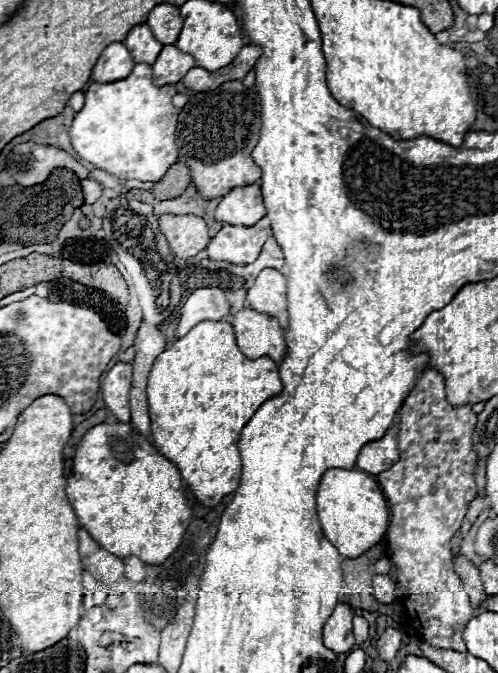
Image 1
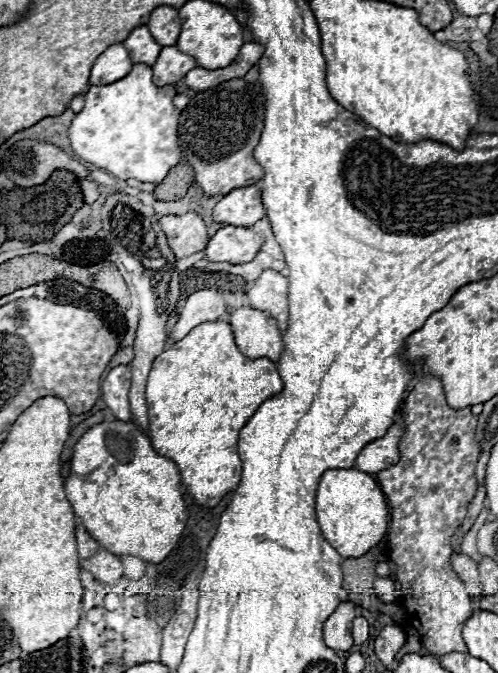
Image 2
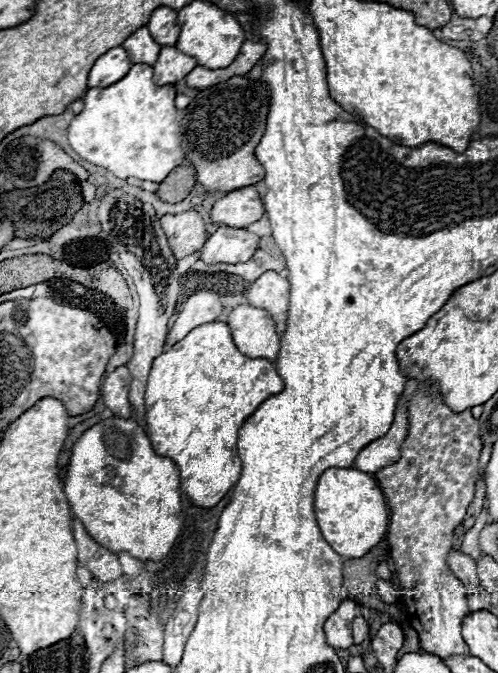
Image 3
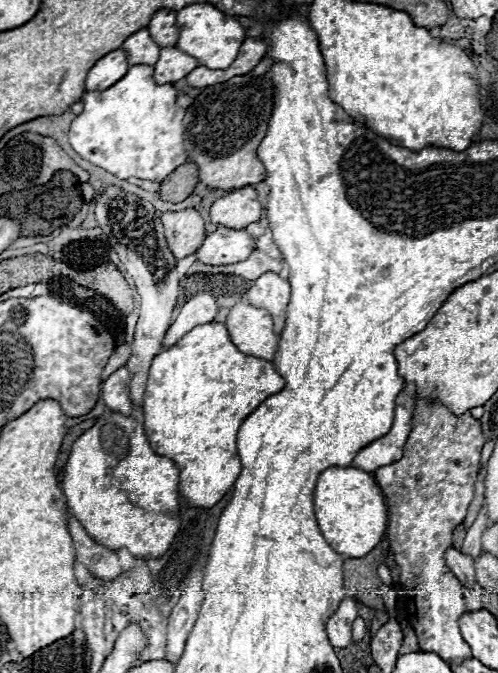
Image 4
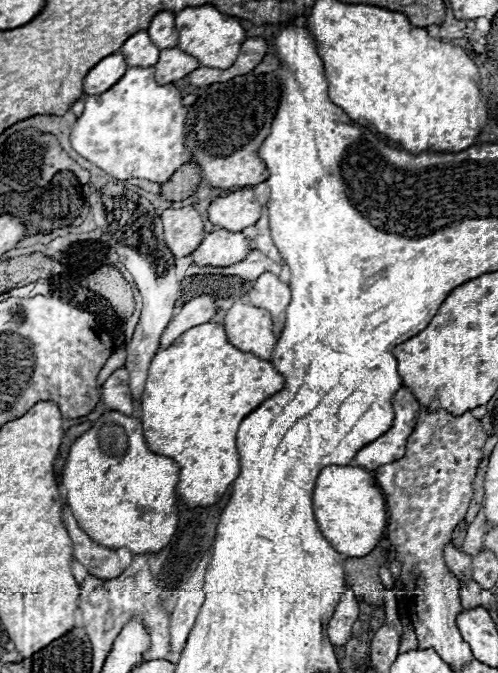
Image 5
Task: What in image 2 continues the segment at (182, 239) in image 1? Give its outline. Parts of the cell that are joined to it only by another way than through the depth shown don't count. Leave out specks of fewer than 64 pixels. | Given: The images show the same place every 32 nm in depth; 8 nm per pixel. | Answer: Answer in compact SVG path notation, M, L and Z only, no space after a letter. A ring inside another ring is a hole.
M186 212L180 216L176 214L162 216L160 226L176 258L192 256L206 246L208 232L206 232L204 220L196 212Z

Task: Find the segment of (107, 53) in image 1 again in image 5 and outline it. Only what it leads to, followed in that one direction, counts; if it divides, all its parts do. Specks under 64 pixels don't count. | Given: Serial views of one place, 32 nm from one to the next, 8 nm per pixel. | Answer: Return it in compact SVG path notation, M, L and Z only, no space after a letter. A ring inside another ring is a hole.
M120 52L106 56L104 60L100 60L84 78L84 86L82 86L82 94L84 96L94 96L94 94L102 94L108 88L112 88L126 72L126 62L124 56Z

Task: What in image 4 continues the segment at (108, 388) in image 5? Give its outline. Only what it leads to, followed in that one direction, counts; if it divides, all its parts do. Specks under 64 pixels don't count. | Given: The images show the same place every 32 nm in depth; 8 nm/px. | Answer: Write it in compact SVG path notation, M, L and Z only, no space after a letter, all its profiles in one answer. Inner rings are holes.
M122 366L118 368L114 374L110 374L104 384L102 384L102 398L104 404L112 410L112 412L120 412L122 416L130 416L132 414L132 402L130 402L130 372Z

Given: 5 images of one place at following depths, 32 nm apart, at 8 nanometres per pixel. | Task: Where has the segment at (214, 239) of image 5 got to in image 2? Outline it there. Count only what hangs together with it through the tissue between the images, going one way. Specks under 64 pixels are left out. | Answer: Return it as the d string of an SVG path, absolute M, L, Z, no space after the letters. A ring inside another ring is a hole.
M222 226L206 244L204 260L208 262L230 262L242 264L254 260L264 242L262 234L252 232L250 228Z

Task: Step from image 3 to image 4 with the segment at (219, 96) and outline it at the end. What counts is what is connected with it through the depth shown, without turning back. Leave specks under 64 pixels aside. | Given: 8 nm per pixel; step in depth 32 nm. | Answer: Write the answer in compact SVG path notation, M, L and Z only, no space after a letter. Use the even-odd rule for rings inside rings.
M234 76L228 82L202 90L184 116L186 152L198 164L200 182L212 190L234 190L266 180L268 172L256 156L256 148L268 132L274 106L274 84L268 76Z

